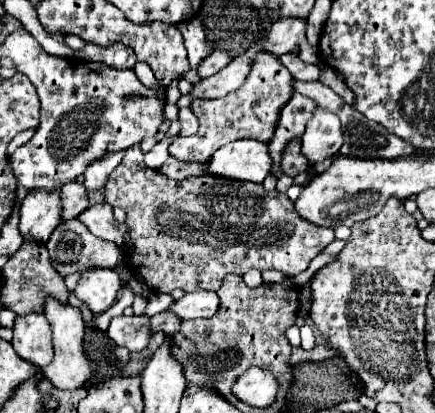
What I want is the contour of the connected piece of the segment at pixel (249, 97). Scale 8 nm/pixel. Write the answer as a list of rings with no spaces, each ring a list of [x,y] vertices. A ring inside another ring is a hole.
[[[259,52],[255,64],[245,78],[243,86],[229,92],[223,98],[191,98],[191,110],[199,118],[199,130],[195,136],[177,138],[169,146],[169,154],[181,162],[209,162],[211,154],[227,142],[251,138],[257,142],[271,142],[275,136],[275,126],[279,122],[281,108],[293,96],[293,78],[289,70],[277,60],[277,56]]]

